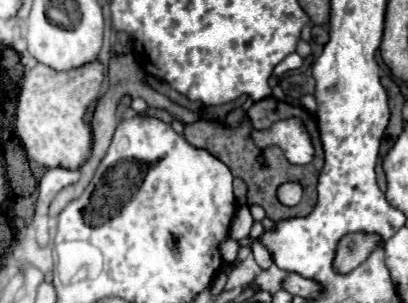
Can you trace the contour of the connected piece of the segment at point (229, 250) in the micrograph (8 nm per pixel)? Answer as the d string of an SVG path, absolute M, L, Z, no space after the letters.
M224 239L218 249L220 249L220 253L222 253L224 263L232 263L232 261L236 259L236 255L238 255L238 243L232 241L232 239Z

